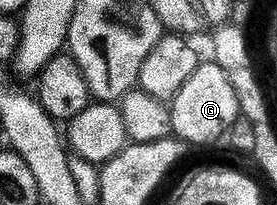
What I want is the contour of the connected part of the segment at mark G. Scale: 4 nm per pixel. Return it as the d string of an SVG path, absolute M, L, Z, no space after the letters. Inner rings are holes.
M214 62L199 63L193 74L185 78L185 86L171 97L169 107L172 133L188 146L211 144L218 136L226 137L234 120L241 116L229 74Z

